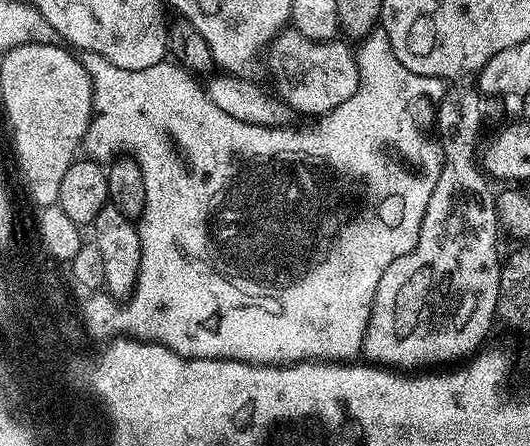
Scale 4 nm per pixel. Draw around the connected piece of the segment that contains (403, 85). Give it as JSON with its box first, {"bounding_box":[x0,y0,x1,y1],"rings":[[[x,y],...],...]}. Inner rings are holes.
{"bounding_box":[82,26,445,364],"rings":[[[382,26],[368,32],[358,44],[355,52],[355,61],[359,67],[357,94],[353,94],[349,102],[341,102],[341,106],[320,116],[320,125],[306,132],[275,132],[265,126],[237,122],[237,118],[213,106],[207,97],[206,87],[200,81],[198,84],[195,81],[198,79],[178,62],[164,62],[145,70],[130,72],[113,66],[104,56],[98,56],[95,52],[88,52],[82,57],[83,65],[93,78],[95,111],[83,136],[82,147],[85,152],[87,148],[86,155],[92,160],[107,162],[120,154],[126,154],[134,156],[141,166],[141,178],[145,178],[145,210],[137,221],[141,260],[155,260],[155,264],[149,264],[149,272],[147,268],[145,272],[139,272],[137,282],[141,282],[141,290],[157,290],[157,324],[171,322],[171,345],[167,348],[178,356],[187,356],[190,360],[240,360],[246,364],[297,364],[304,360],[351,362],[362,353],[365,330],[369,326],[381,276],[385,270],[389,270],[394,260],[409,254],[417,246],[430,195],[442,172],[444,157],[439,141],[434,135],[426,136],[419,129],[415,103],[426,96],[432,102],[438,102],[443,97],[445,84],[432,76],[413,74],[413,70],[401,66],[401,58],[393,54],[393,46]],[[387,148],[392,148],[405,163],[412,164],[415,172],[406,168],[401,161],[387,156]],[[350,232],[351,244],[339,244]],[[326,260],[335,260],[335,268],[327,269]]]}

